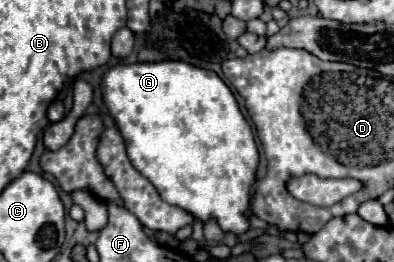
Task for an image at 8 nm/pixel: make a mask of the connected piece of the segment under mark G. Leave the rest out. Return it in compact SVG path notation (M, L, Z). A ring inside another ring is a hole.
M184 60L116 64L102 76L102 100L124 138L132 166L152 182L164 202L188 210L202 222L216 218L224 232L248 230L248 190L256 180L258 148L232 90L216 72Z

